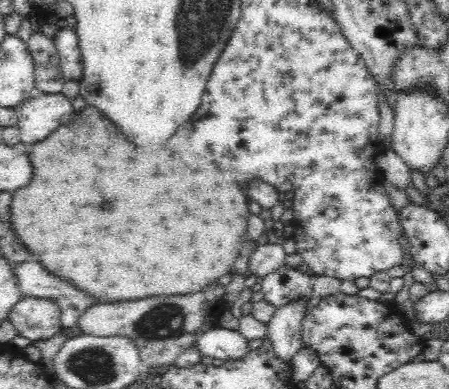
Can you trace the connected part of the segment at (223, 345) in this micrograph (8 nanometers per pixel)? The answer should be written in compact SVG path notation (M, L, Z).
M215 327L196 337L193 346L200 357L223 359L228 364L230 360L239 359L249 352L247 342L237 330Z

